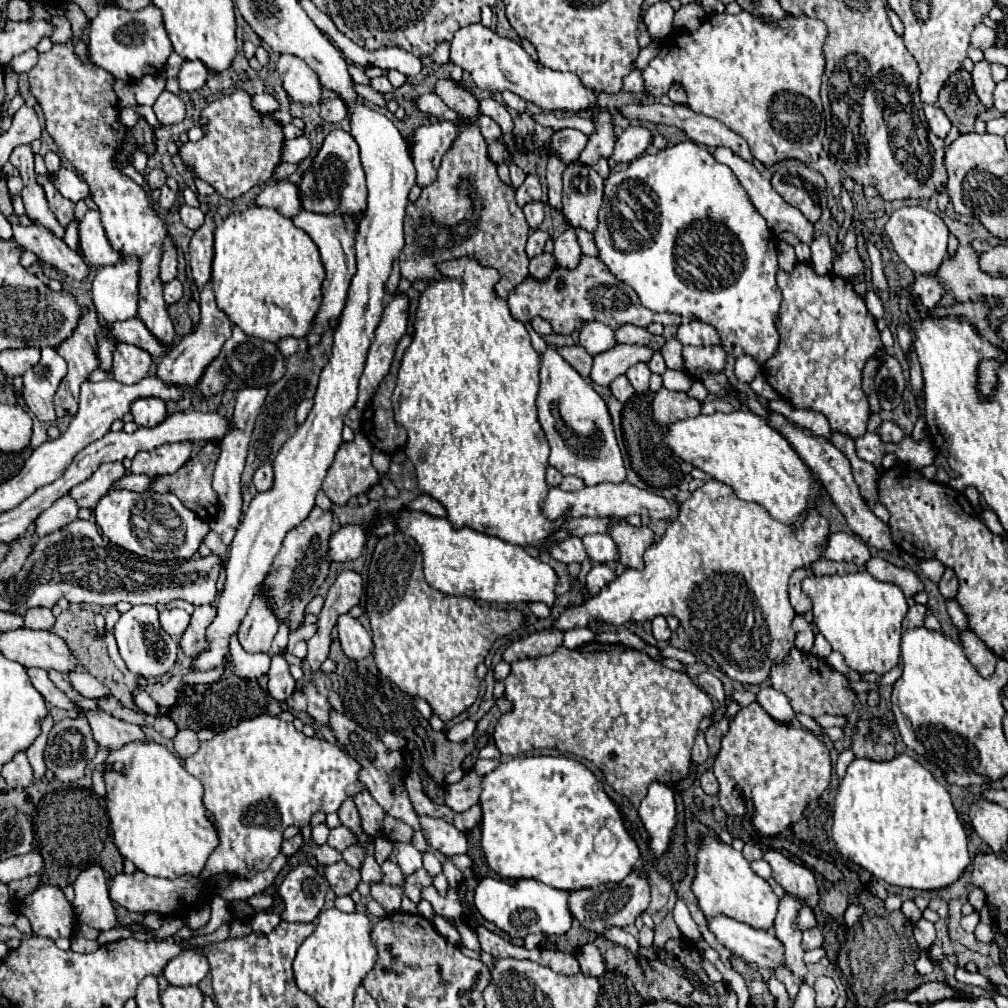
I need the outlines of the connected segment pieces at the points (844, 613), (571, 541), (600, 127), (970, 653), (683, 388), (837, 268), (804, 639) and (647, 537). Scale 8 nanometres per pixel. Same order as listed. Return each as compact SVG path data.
M858 570L856 574L806 576L802 590L812 598L818 632L844 656L852 670L876 672L882 676L900 662L902 618L908 612L908 602L896 584L880 582L870 572Z
M568 538L568 542L560 542L560 546L550 548L550 554L564 564L570 564L570 562L582 564L588 558L580 538Z
M600 110L592 112L592 122L594 122L594 134L590 136L586 148L582 150L578 162L584 164L596 164L596 158L604 156L610 158L614 152L616 144L616 132L614 132L614 114L610 110Z
M970 630L960 632L960 640L970 664L978 670L982 678L990 678L998 662L996 654L992 654L992 650L988 650L988 646L984 646L984 642L980 642L980 638L976 638L976 634L972 634Z
M666 370L662 378L664 378L664 388L680 390L680 392L688 392L688 388L694 382L686 372L678 372L678 370Z
M854 224L848 228L846 240L844 240L844 250L838 256L838 260L834 262L834 274L842 276L842 278L864 278L864 274L866 274L864 262L858 254L858 248L856 248Z
M796 616L792 622L792 628L796 630L796 648L802 652L810 652L814 644L814 632L804 616Z
M622 520L618 524L612 524L610 530L608 530L608 534L616 542L618 562L622 566L628 566L628 568L640 568L640 566L644 566L642 554L654 542L654 532L648 526L634 528L634 526L630 526L630 524L626 524Z

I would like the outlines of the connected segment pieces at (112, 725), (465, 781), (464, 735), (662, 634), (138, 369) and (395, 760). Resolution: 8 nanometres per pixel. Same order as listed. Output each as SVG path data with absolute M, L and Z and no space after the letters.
M96 706L92 710L80 708L80 714L86 716L86 720L92 728L94 740L106 750L116 750L128 742L144 740L140 726L124 722L120 718L114 718L112 714L106 714L100 706Z
M470 770L468 774L464 774L464 778L456 784L450 784L446 788L448 800L446 804L454 810L454 812L466 812L470 806L478 804L480 794L482 794L482 774Z
M462 720L458 724L454 724L450 730L448 730L448 740L452 742L468 742L472 738L476 730L476 722L474 720Z
M656 616L656 618L652 620L652 634L654 634L654 638L660 640L660 642L670 640L670 628L668 628L664 616Z
M118 342L114 354L112 378L122 384L138 384L148 374L150 364L152 364L152 356L146 350Z
M334 708L330 710L330 728L334 730L334 736L336 736L338 742L346 748L346 752L352 754L352 758L356 758L356 760L364 766L364 770L360 772L360 780L366 784L366 788L370 790L370 794L374 796L374 800L384 808L386 814L390 814L390 816L394 816L394 818L400 818L400 820L404 820L406 824L414 826L414 832L416 832L416 834L414 834L412 844L416 846L416 850L426 852L428 842L426 842L426 838L422 836L422 830L418 828L418 818L416 818L416 814L414 814L414 810L412 810L410 798L406 796L404 784L400 782L398 776L392 774L392 770L394 770L396 766L404 766L402 754L400 754L400 752L390 752L376 734L364 730L362 726L358 726L358 724L352 722L350 718L346 718L344 714L336 712Z

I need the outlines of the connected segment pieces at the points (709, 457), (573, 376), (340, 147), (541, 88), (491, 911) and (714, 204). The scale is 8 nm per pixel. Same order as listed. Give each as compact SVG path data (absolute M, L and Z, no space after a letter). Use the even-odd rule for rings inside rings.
M734 410L730 414L714 412L676 420L668 426L664 444L684 462L730 486L738 498L764 506L774 520L788 522L794 528L800 526L804 510L818 498L820 484L814 482L808 466L788 440L752 410Z
M548 346L542 354L540 390L536 398L538 420L550 444L548 464L560 470L564 476L574 474L586 484L612 482L620 484L626 478L620 448L616 444L612 418L604 400L594 388L560 356L554 346Z
M332 130L326 136L320 152L312 162L312 168L304 174L300 182L300 196L304 210L318 214L328 212L360 214L366 208L366 176L360 164L358 144L348 132Z
M470 24L460 28L454 34L450 60L460 68L472 74L472 80L480 90L486 92L502 92L510 90L518 94L526 102L534 102L542 110L560 110L560 112L588 112L596 102L596 92L586 88L582 80L572 72L556 72L540 62L532 60L528 52L512 40L496 36L494 30L484 24Z
M484 878L476 888L474 904L488 922L494 922L510 938L526 938L532 932L542 932L546 936L560 936L566 934L572 926L570 892L544 886L542 882L536 880L510 882L502 878Z
M686 140L686 142L680 142L676 146L668 146L668 148L660 150L658 154L642 154L640 158L632 160L626 168L610 172L606 186L604 186L604 202L600 206L598 228L594 230L594 242L598 246L598 258L608 266L608 270L618 280L622 280L624 284L628 284L636 290L636 294L640 296L640 302L648 310L652 310L652 312L676 312L682 316L696 316L698 320L712 324L722 338L724 350L736 358L742 354L748 354L748 356L756 358L760 364L764 364L772 356L772 352L776 350L778 332L776 332L774 320L778 314L782 294L776 286L778 262L776 262L776 250L774 250L774 236L772 236L770 228L766 226L764 218L760 214L756 214L756 210L752 210L752 204L748 202L748 196L744 194L744 190L736 182L736 176L732 174L732 170L724 164L718 164L704 146Z

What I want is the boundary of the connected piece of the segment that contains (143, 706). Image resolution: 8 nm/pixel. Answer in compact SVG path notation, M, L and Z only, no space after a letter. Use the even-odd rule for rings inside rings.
M140 692L140 694L136 694L134 700L136 700L136 706L138 706L142 712L146 712L148 716L154 716L154 718L160 718L160 716L162 716L158 704L148 696L148 692Z

